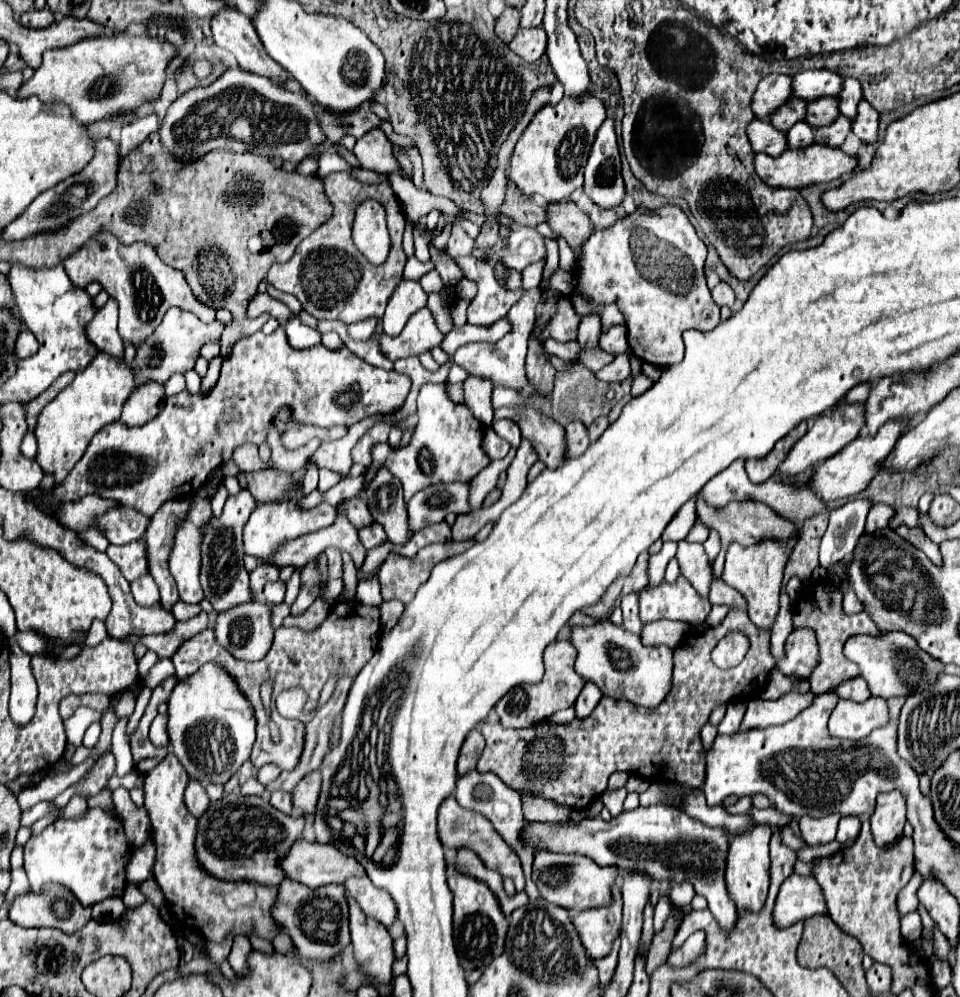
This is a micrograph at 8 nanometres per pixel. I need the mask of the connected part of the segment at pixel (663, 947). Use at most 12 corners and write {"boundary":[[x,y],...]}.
{"boundary":[[672,912],[654,934],[646,960],[652,974],[668,958],[678,916]]}

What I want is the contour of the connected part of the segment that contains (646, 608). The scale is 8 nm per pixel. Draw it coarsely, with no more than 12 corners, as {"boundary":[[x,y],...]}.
{"boundary":[[684,576],[640,594],[640,620],[700,624],[710,602]]}

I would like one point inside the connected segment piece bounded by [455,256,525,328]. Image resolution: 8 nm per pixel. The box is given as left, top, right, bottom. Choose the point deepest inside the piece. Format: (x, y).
(492, 302)

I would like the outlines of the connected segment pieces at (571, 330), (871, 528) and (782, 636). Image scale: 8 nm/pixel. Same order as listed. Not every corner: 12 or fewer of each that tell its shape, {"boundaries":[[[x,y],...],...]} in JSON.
{"boundaries":[[[570,298],[558,300],[556,314],[532,334],[540,342],[576,340],[580,316]],[[884,504],[868,512],[866,534],[886,528],[894,510]],[[786,590],[772,630],[772,656],[784,658],[786,636],[792,632],[792,604]]]}

